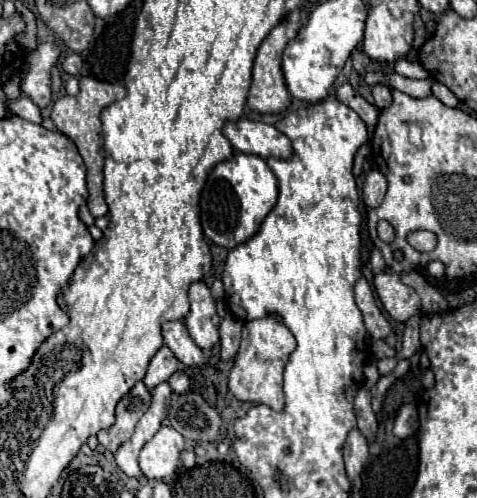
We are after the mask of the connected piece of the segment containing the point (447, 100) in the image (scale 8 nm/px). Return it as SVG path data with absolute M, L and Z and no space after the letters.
M434 81L434 91L432 91L432 95L434 97L438 97L444 105L448 105L448 107L456 107L458 105L458 97L446 87L446 85L442 85L442 83L438 83L438 81Z

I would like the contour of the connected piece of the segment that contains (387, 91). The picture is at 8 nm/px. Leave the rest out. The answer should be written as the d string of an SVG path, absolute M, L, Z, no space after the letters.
M382 83L374 85L372 87L372 95L374 95L374 101L376 101L374 105L378 109L384 109L384 107L388 107L392 103L392 89L388 85L382 85Z

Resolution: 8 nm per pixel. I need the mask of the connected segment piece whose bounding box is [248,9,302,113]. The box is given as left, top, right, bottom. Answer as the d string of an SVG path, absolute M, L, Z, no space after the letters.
M292 11L288 15L288 19L284 21L284 29L282 29L282 23L276 25L270 35L262 41L260 49L258 49L258 55L256 55L256 61L254 61L254 69L252 69L252 87L250 87L250 93L248 93L248 105L252 111L256 113L282 113L290 107L290 93L286 89L286 83L284 83L284 73L282 73L282 53L288 45L288 41L292 41L298 31L300 31L302 23L300 23L300 11Z

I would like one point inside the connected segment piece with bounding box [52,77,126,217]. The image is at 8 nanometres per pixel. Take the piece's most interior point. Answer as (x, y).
(78, 117)

